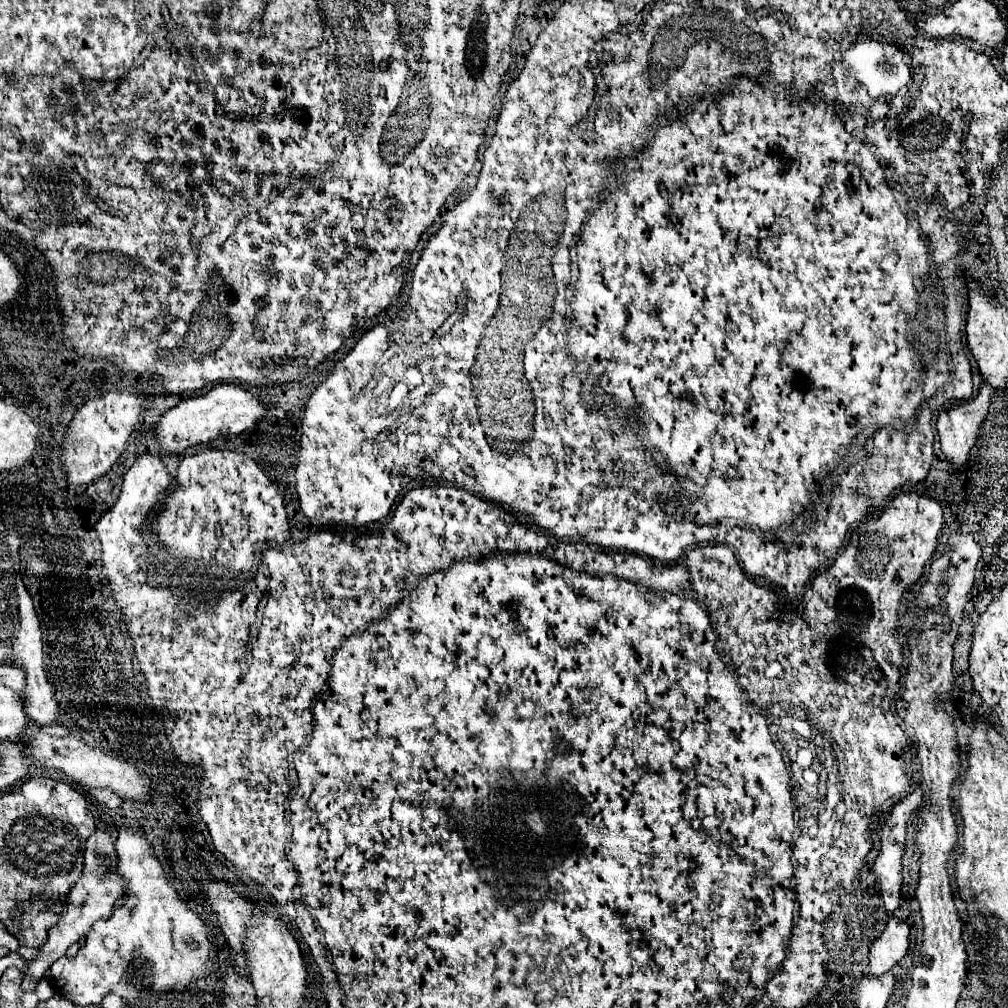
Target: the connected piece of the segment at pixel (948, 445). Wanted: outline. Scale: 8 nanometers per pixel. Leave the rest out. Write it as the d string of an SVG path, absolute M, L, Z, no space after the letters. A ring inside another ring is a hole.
M981 385L981 391L975 399L943 411L937 421L937 431L941 437L941 451L949 465L955 469L963 467L967 463L969 451L973 449L979 429L985 421L985 415L989 411L993 389L987 385Z

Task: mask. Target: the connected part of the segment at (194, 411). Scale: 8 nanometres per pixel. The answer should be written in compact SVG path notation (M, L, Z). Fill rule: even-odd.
M233 383L217 385L209 393L183 399L179 405L169 409L155 427L155 439L163 451L179 455L183 449L191 445L207 443L225 435L237 435L249 427L255 427L259 419L265 415L265 411L267 407L245 387Z

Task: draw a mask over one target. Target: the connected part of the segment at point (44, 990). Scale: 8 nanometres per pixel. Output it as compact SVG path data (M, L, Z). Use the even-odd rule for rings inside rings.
M41 979L36 990L33 992L37 996L38 1003L50 999L55 994L55 989L47 979Z

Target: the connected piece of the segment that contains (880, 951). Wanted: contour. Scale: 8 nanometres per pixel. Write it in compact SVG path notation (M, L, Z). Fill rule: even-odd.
M889 917L885 923L883 933L875 939L875 943L869 949L869 965L871 973L881 975L893 965L897 965L909 947L909 925L905 921L899 921L897 917Z

